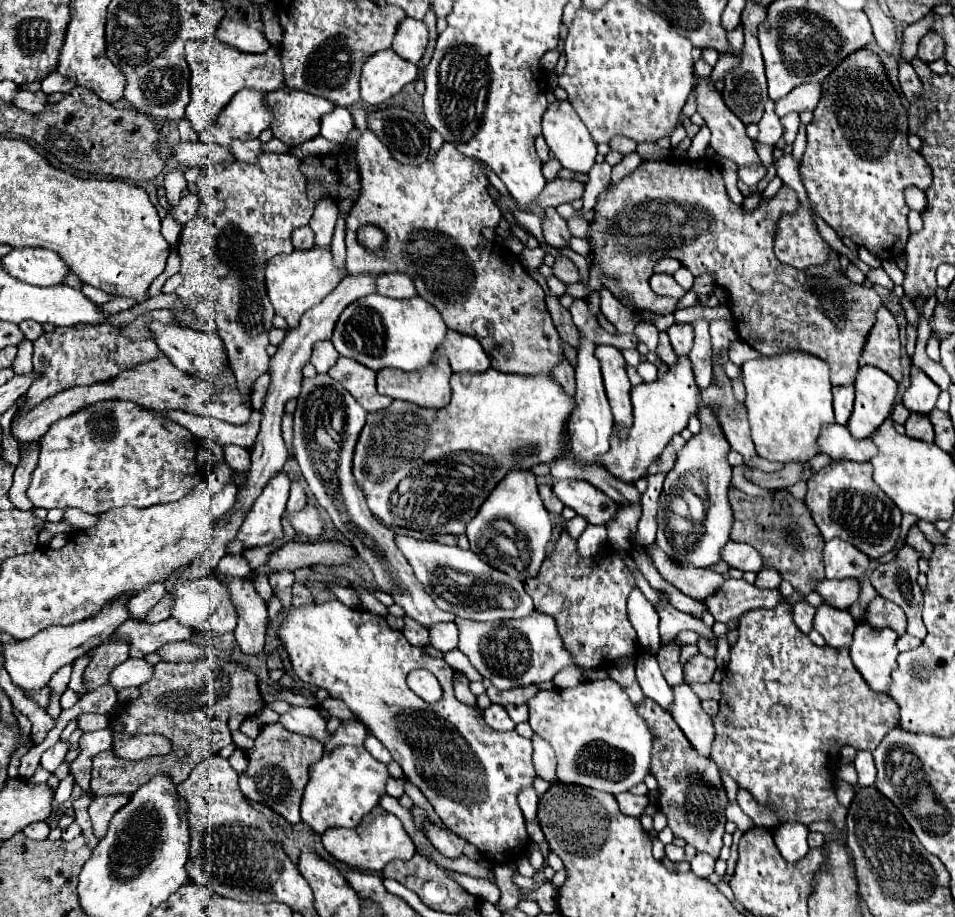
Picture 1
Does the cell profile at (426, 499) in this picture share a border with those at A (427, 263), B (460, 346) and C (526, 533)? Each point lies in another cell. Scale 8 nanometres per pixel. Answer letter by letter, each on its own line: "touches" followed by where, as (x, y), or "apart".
A: touches (518, 373)
B: touches (473, 372)
C: touches (491, 492)

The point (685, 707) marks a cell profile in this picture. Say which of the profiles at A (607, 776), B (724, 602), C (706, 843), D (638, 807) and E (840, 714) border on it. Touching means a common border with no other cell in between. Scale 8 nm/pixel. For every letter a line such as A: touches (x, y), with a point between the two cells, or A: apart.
A: apart
B: apart
C: touches (687, 738)
D: apart
E: touches (714, 737)

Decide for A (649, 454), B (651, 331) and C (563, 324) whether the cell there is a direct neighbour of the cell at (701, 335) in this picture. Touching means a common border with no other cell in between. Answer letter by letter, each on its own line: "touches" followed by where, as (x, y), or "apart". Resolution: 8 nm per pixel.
A: touches (693, 372)
B: apart
C: apart

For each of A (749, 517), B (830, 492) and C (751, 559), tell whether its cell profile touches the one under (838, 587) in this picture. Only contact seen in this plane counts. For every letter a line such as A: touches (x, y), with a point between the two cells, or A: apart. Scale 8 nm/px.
A: touches (816, 582)
B: apart
C: apart

